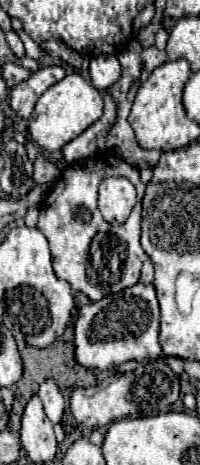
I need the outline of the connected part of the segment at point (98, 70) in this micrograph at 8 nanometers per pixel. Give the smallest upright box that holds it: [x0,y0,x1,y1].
[90,54,120,90]

